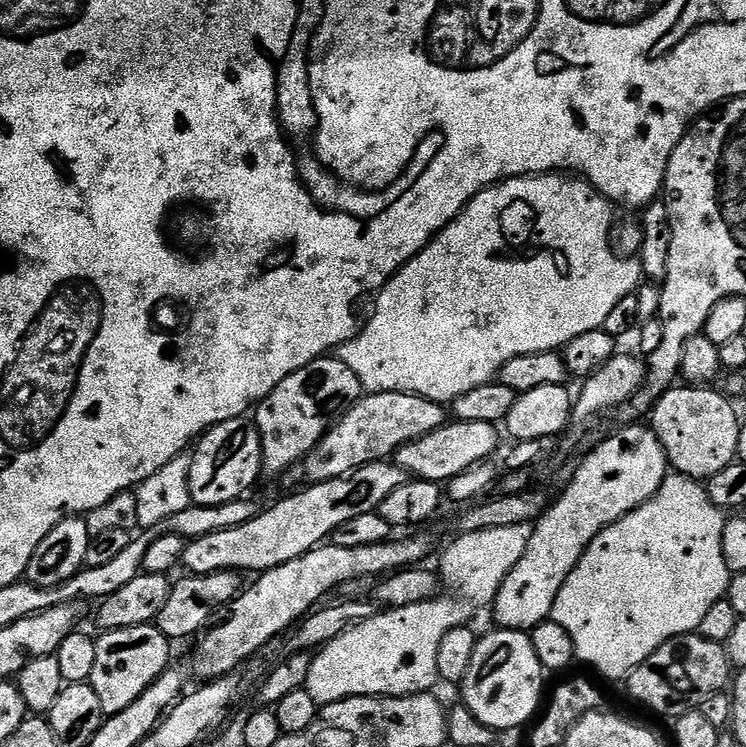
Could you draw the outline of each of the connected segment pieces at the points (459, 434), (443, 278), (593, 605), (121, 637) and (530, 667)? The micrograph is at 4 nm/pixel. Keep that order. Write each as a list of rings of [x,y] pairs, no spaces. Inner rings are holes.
[[[448,422],[444,427],[402,445],[394,453],[394,463],[404,469],[405,473],[421,480],[447,482],[492,458],[500,444],[499,431],[501,429],[497,425],[486,422]]]
[[[568,174],[514,176],[510,180],[493,184],[491,188],[483,188],[414,259],[409,260],[380,289],[375,297],[376,309],[373,310],[368,325],[365,328],[363,325],[354,339],[340,345],[339,360],[346,362],[346,366],[350,366],[354,374],[358,374],[360,387],[365,393],[408,392],[411,396],[430,398],[447,405],[478,386],[493,383],[499,377],[502,366],[510,362],[510,358],[518,358],[522,354],[554,352],[563,349],[564,345],[569,344],[574,338],[578,338],[578,334],[603,328],[610,310],[614,310],[614,306],[618,306],[622,298],[633,295],[642,283],[639,259],[625,258],[614,247],[612,211],[614,211],[612,201],[605,198],[594,185],[583,178],[573,178]]]
[[[670,474],[664,479],[662,486],[652,499],[635,508],[630,514],[623,516],[618,522],[603,528],[598,534],[598,538],[594,538],[594,542],[590,542],[590,546],[582,554],[582,558],[570,574],[570,578],[566,578],[562,590],[558,590],[558,598],[554,602],[554,610],[550,617],[554,622],[558,622],[558,626],[566,629],[566,634],[570,634],[570,638],[574,638],[577,661],[581,665],[589,664],[594,671],[601,672],[608,680],[623,681],[634,669],[642,666],[642,662],[646,662],[646,658],[650,658],[650,654],[654,654],[654,650],[661,648],[667,640],[695,633],[700,627],[702,618],[710,611],[710,606],[714,606],[714,602],[725,599],[728,594],[730,573],[726,566],[726,558],[722,558],[722,530],[725,519],[725,509],[719,508],[709,498],[708,489],[701,481],[694,480],[690,476]]]
[[[155,623],[104,632],[101,637],[96,640],[94,670],[88,683],[94,694],[98,694],[105,717],[109,717],[126,710],[126,706],[134,706],[134,702],[138,702],[145,690],[167,670],[173,645]]]
[[[495,631],[485,636],[483,633],[476,641],[470,670],[466,670],[466,678],[462,682],[462,703],[472,711],[480,724],[488,728],[520,728],[528,719],[531,721],[541,707],[540,695],[544,692],[546,673],[538,662],[538,654],[534,654],[528,632]]]

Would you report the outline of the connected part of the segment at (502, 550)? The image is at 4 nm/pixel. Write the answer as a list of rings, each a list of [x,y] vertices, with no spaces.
[[[515,524],[502,526],[498,530],[478,530],[457,535],[456,541],[444,552],[440,560],[438,575],[456,596],[437,594],[433,600],[418,602],[414,606],[388,608],[382,610],[370,622],[362,622],[362,626],[354,626],[346,630],[346,634],[338,634],[334,642],[319,649],[312,656],[312,665],[306,685],[308,692],[316,700],[317,705],[333,704],[351,696],[413,696],[419,692],[432,692],[438,684],[436,667],[438,666],[438,646],[442,638],[450,634],[450,630],[463,628],[479,608],[484,608],[495,601],[505,578],[514,570],[518,558],[526,550],[532,537],[532,524]]]

